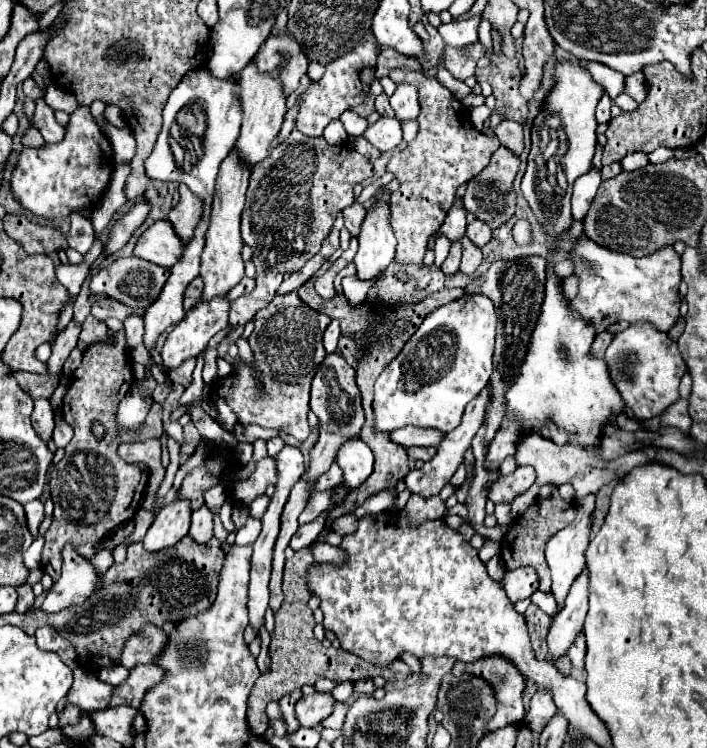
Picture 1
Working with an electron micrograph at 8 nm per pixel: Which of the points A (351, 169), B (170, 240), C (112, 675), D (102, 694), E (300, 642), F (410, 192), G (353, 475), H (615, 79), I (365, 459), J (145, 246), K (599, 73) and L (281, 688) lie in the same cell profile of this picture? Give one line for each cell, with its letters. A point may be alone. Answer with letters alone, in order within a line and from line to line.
A
B J
C
D
E L
F
G I
H K

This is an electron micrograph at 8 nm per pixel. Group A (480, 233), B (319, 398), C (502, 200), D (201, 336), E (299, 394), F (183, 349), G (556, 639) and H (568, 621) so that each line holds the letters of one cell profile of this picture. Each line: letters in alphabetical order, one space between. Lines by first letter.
A
B
C
D F
E
G H

